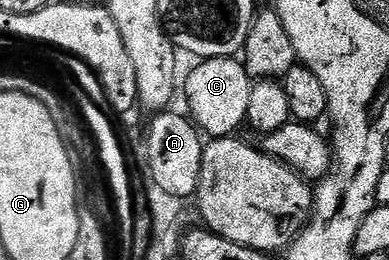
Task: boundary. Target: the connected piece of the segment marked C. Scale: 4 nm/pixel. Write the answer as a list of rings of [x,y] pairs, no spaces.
[[[214,58],[206,59],[195,65],[185,82],[185,94],[189,108],[187,108],[192,121],[207,135],[210,139],[232,137],[238,130],[239,126],[246,123],[249,108],[249,92],[253,85],[253,80],[248,76],[242,61],[232,58]]]

